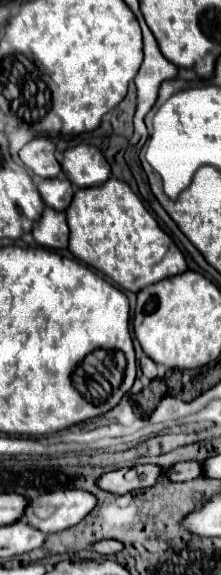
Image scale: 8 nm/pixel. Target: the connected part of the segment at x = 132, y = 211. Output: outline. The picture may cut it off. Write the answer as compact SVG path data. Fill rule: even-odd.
M108 178L100 186L80 188L66 210L66 220L70 228L70 252L124 290L140 292L154 282L186 270L182 252L174 246L170 236L160 230L142 200L122 180ZM166 254L168 262L162 262Z

